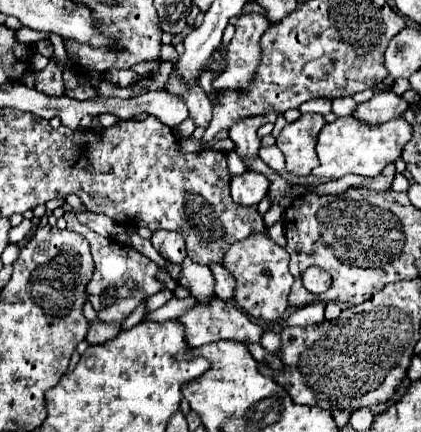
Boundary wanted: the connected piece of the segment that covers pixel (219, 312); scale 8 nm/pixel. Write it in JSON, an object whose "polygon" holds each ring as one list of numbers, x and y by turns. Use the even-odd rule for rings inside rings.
{"polygon":[[212,299,208,303,198,303,192,309,188,309,178,321,184,325,184,337,190,347,200,347,212,341,240,341,240,343,258,343,262,329,254,325,244,313,240,313,232,303,222,299]]}

